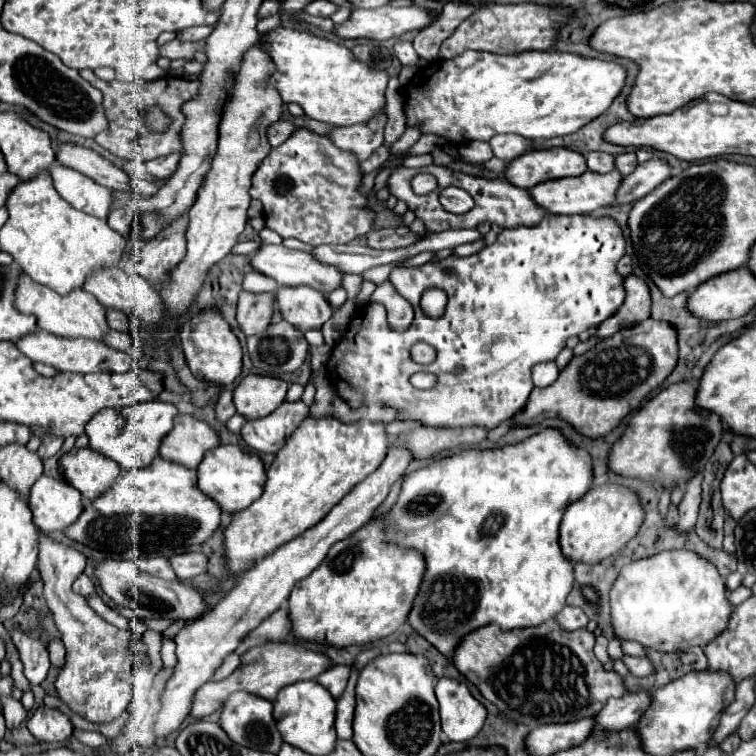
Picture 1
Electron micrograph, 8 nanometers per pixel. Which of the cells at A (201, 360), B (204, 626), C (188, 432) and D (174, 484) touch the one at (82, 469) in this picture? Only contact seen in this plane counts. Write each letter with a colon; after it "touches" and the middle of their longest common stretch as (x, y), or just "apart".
A: apart
B: apart
C: apart
D: touches (101, 494)

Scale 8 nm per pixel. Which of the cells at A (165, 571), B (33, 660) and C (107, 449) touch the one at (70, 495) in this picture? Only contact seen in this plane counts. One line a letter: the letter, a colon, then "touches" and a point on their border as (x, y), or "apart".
A: apart
B: apart
C: apart

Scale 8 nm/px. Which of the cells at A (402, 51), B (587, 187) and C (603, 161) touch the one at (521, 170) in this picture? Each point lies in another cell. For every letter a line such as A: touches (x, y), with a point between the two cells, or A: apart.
A: apart
B: touches (558, 178)
C: touches (586, 162)

